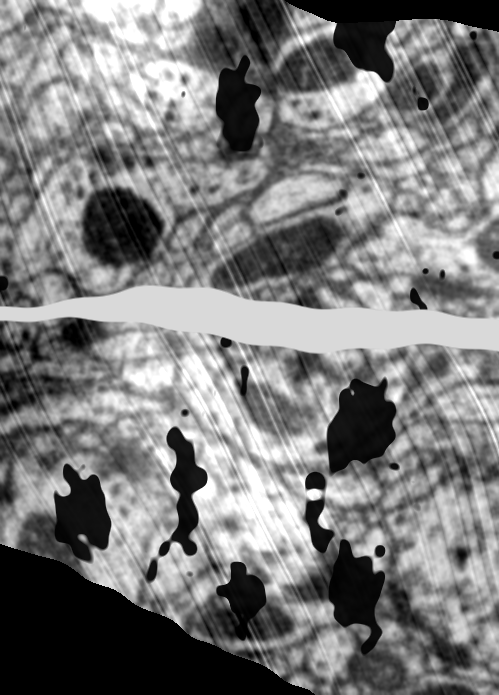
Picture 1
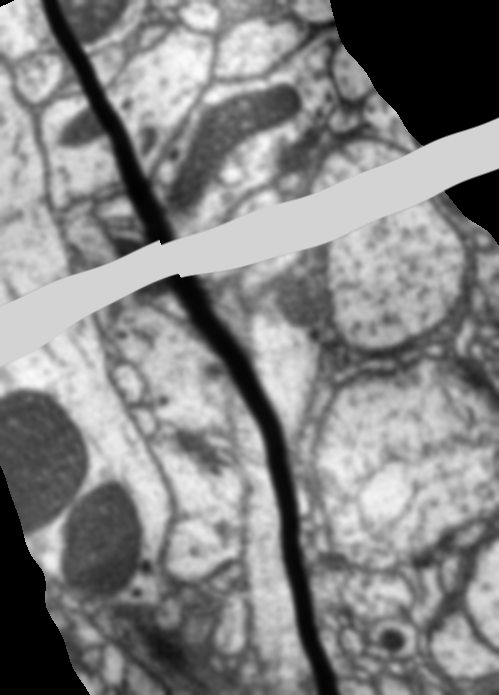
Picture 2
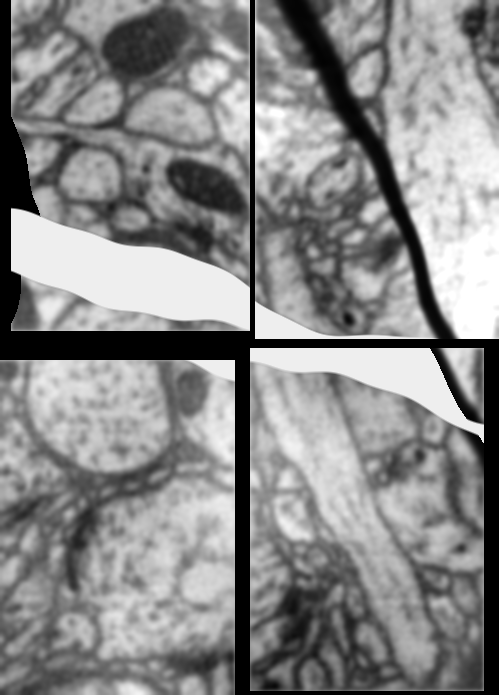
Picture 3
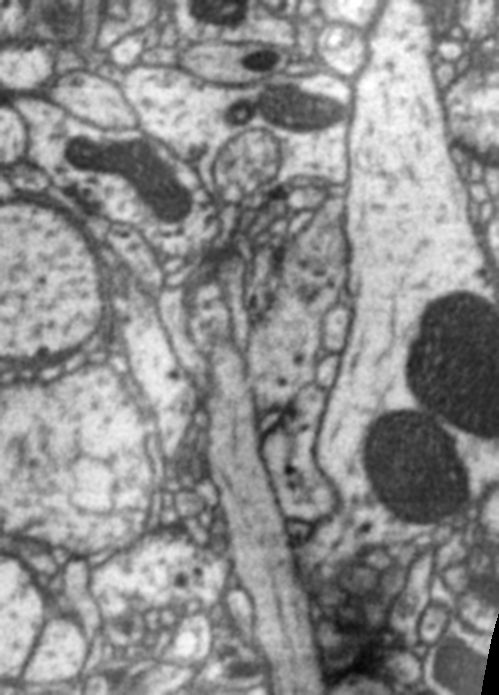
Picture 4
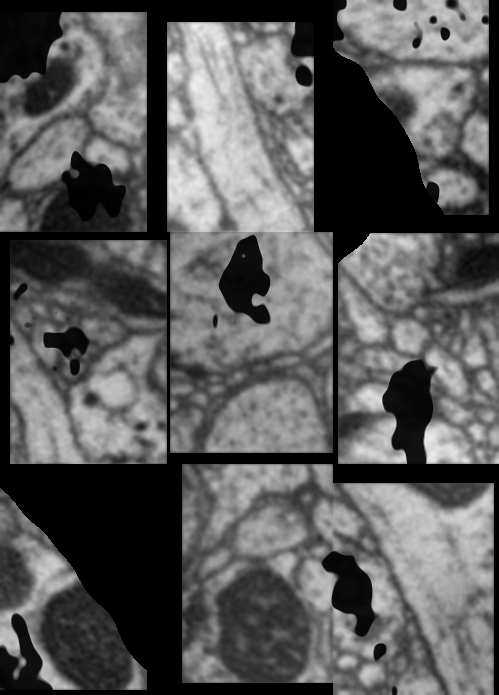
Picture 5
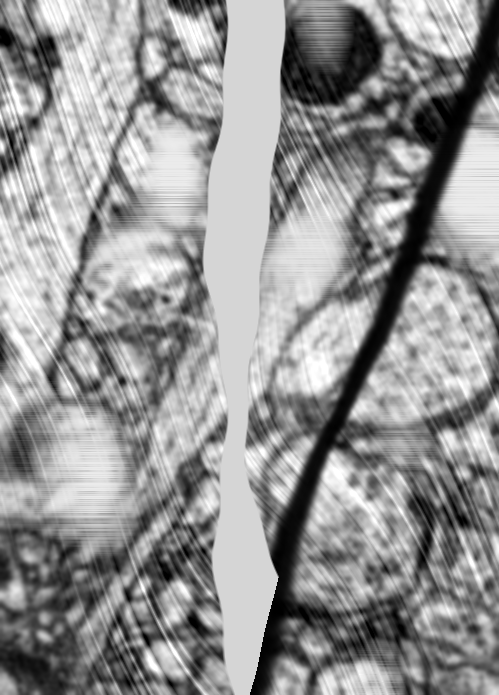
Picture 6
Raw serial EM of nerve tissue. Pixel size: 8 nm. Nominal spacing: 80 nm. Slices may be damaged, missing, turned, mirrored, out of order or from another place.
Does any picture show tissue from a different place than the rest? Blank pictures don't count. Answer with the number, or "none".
1

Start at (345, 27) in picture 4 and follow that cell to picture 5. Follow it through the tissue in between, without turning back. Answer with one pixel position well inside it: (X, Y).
(332, 522)

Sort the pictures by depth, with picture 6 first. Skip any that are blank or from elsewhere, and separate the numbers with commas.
6, 5, 3, 2, 4

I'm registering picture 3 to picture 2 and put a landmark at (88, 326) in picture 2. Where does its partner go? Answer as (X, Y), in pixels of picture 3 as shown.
(434, 268)

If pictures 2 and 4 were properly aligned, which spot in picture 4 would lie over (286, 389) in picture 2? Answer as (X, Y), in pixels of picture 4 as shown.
(151, 355)

